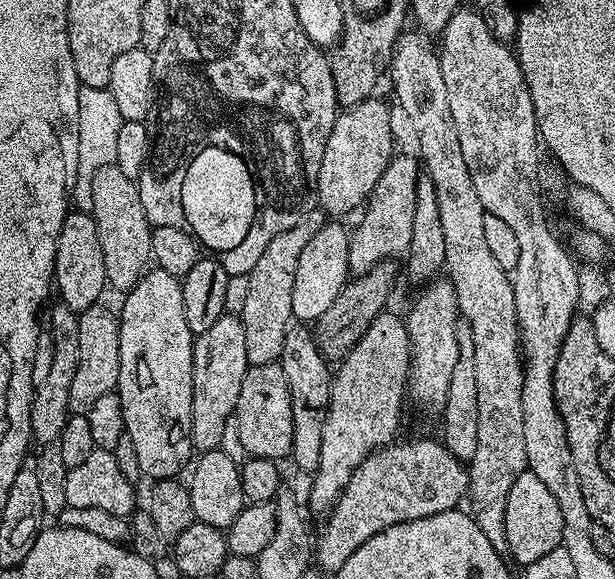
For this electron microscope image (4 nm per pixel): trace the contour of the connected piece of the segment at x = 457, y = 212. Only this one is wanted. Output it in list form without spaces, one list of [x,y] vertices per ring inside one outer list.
[[[409,31],[401,32],[400,37],[396,40],[396,47],[392,50],[392,64],[390,66],[390,77],[392,73],[392,85],[396,88],[396,101],[400,104],[402,112],[408,116],[408,121],[412,124],[414,132],[420,136],[420,153],[422,158],[423,168],[426,170],[426,175],[431,178],[434,187],[438,191],[438,215],[442,218],[442,235],[446,235],[446,273],[450,280],[454,283],[454,291],[458,299],[458,307],[460,308],[460,316],[463,320],[470,323],[472,334],[474,335],[474,375],[478,378],[478,451],[474,451],[470,468],[468,469],[468,491],[467,496],[472,497],[472,506],[470,512],[472,517],[478,523],[482,535],[486,535],[486,539],[490,539],[490,543],[494,546],[494,551],[498,551],[501,555],[507,554],[508,544],[506,543],[506,499],[510,496],[510,487],[514,487],[514,479],[518,475],[522,475],[528,469],[528,460],[526,459],[526,435],[522,427],[522,383],[524,382],[524,358],[522,356],[522,338],[520,335],[520,324],[516,322],[516,304],[514,303],[514,287],[512,286],[512,279],[509,270],[503,269],[500,264],[494,260],[494,254],[490,252],[486,244],[484,228],[482,228],[482,219],[485,211],[482,207],[482,199],[478,199],[478,191],[474,191],[474,179],[470,179],[470,171],[466,168],[466,158],[462,156],[462,143],[458,140],[458,127],[454,127],[454,115],[450,115],[450,102],[446,96],[446,83],[442,80],[442,67],[440,66],[440,54],[434,48],[427,36],[423,32],[415,31],[416,33],[408,33]]]

